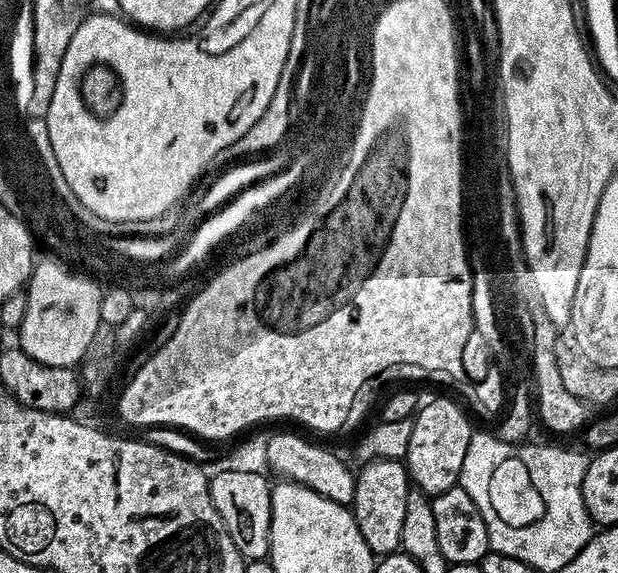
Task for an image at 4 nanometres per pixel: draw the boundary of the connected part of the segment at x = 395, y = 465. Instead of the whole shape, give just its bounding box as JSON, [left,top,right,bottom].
[351,460,411,557]

